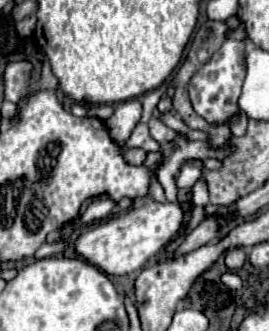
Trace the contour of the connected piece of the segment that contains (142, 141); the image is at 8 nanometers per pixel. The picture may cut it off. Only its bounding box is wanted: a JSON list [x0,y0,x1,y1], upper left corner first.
[130,124,160,152]

